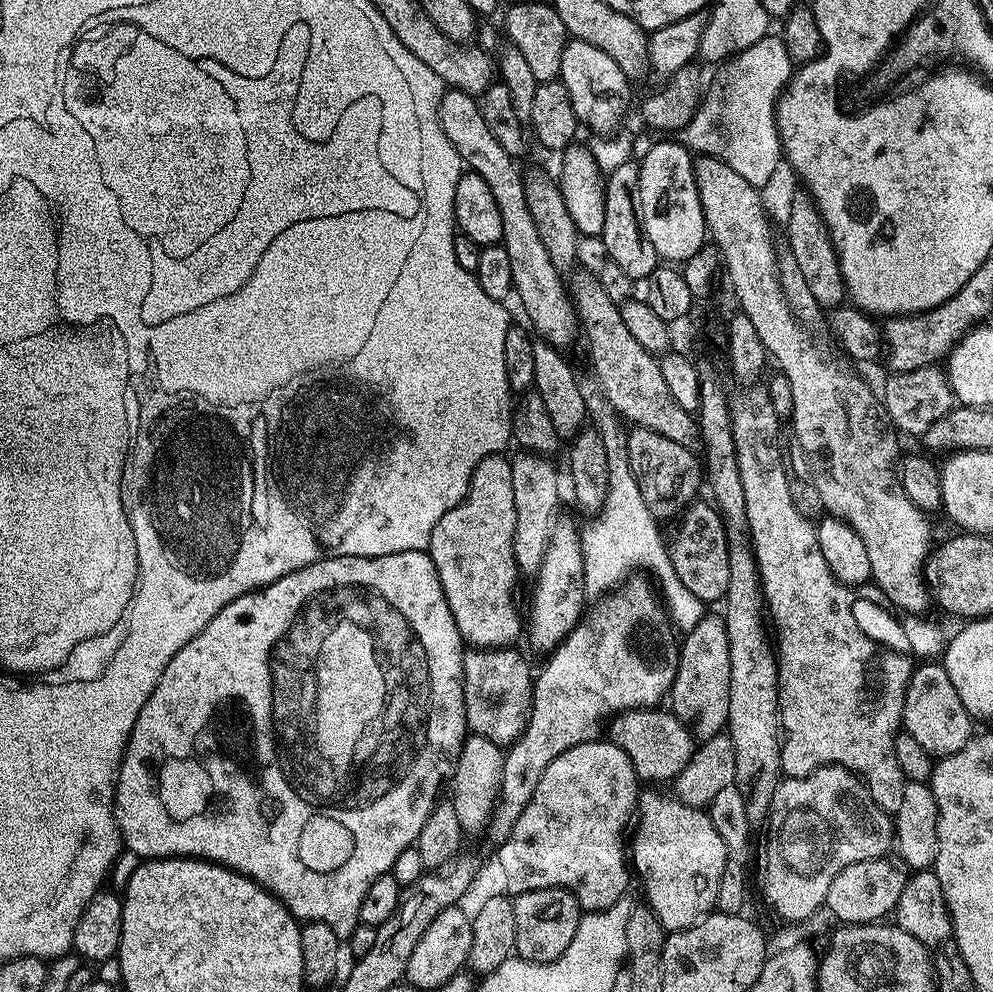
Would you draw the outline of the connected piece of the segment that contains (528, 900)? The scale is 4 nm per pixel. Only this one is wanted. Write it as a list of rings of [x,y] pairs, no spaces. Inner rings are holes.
[[[543,888],[523,892],[512,900],[514,906],[515,955],[530,962],[554,962],[574,939],[582,915],[576,896],[566,888]]]

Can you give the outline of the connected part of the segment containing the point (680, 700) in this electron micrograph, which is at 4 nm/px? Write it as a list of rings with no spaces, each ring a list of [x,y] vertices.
[[[706,614],[698,622],[698,626],[687,629],[684,641],[678,644],[678,659],[676,662],[676,677],[672,683],[670,693],[670,710],[681,720],[688,731],[697,741],[703,742],[721,735],[728,723],[728,711],[730,710],[730,642],[726,638],[726,626],[723,615]]]

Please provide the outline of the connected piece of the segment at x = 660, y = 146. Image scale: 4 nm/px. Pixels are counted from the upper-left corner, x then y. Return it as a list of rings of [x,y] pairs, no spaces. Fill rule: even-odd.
[[[661,139],[639,161],[639,186],[637,188],[638,210],[641,214],[641,227],[644,235],[654,246],[659,259],[672,264],[682,264],[704,247],[707,228],[702,214],[701,200],[698,198],[695,163],[691,151],[681,141]]]

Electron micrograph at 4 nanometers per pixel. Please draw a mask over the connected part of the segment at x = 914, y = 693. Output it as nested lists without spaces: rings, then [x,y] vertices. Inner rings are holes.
[[[924,662],[920,665],[913,667],[912,677],[906,686],[903,731],[911,734],[922,750],[934,758],[958,754],[958,750],[962,750],[962,746],[966,746],[966,742],[974,735],[972,715],[966,706],[962,706],[962,698],[958,698],[958,690],[954,690],[954,682],[950,682],[950,674],[943,663]]]

